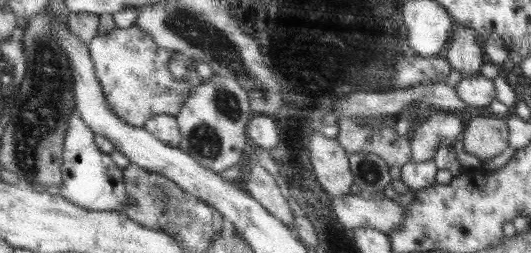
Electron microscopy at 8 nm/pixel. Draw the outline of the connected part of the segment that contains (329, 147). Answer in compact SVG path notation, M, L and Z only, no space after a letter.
M316 130L310 138L309 149L310 163L324 191L332 197L347 195L352 185L352 175L343 146Z

